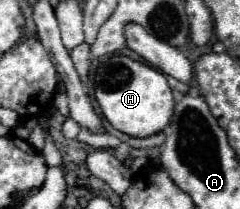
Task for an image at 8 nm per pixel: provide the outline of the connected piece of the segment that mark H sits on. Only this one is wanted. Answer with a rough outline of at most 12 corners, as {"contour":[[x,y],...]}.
{"contour":[[112,54],[94,96],[116,130],[138,138],[170,124],[166,74]]}

